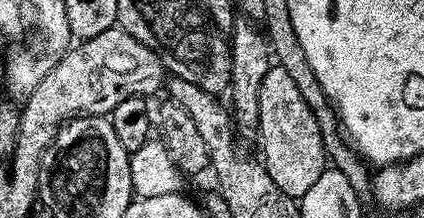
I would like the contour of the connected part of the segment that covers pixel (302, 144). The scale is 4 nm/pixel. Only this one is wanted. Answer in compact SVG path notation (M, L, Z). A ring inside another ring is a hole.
M271 65L260 84L259 109L257 110L257 135L260 134L262 161L272 182L290 197L299 200L314 185L328 167L318 122L302 97L298 84L288 70Z

